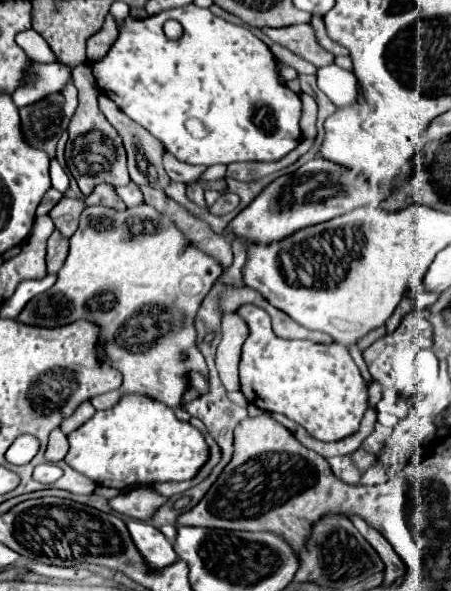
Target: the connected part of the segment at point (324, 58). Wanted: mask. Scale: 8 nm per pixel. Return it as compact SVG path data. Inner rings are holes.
M295 24L295 26L287 26L287 28L263 28L263 32L273 42L289 48L291 52L309 60L317 68L327 66L335 60L335 56L331 52L327 52L325 48L319 46L311 24Z

